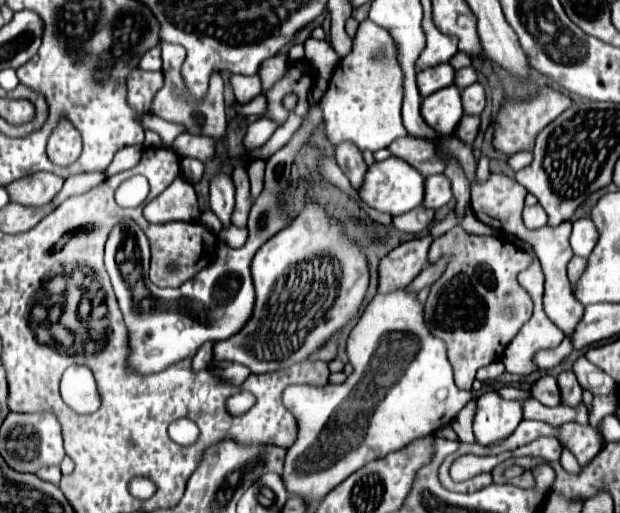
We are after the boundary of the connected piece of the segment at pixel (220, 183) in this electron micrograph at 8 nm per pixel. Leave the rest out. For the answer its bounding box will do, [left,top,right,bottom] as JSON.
[209,171,233,227]

